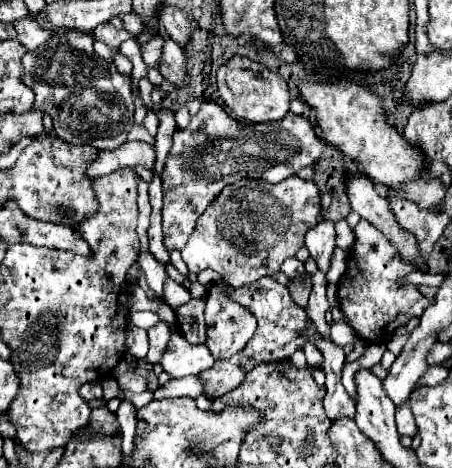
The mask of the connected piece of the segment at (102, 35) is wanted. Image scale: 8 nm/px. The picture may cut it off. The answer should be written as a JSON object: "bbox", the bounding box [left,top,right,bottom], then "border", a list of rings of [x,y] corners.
{"bbox":[92,23,130,49],"border":[[[102,23],[100,27],[92,29],[92,37],[94,37],[96,41],[102,41],[102,43],[110,45],[112,49],[118,49],[122,41],[130,39],[130,35],[128,35],[126,31],[114,29],[114,25],[112,25],[112,23]]]}

